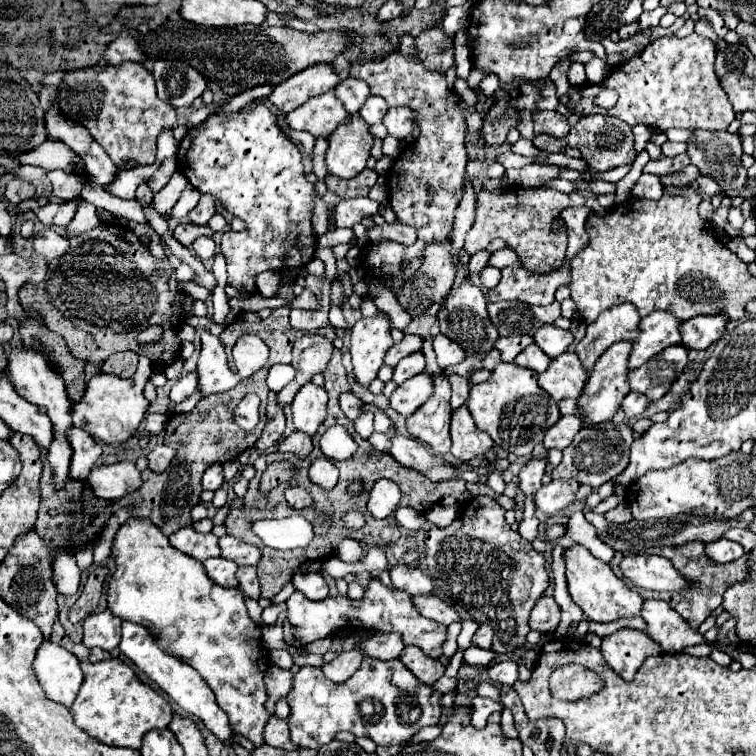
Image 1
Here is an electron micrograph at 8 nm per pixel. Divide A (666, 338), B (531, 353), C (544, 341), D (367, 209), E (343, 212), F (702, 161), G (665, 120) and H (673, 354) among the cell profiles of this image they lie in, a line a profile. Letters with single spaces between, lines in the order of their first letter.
A
B
C
D E
F
G
H

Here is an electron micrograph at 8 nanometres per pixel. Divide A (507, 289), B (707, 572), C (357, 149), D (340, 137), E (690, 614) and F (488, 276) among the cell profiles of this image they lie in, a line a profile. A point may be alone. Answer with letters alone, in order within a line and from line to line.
A
B E
C D
F

